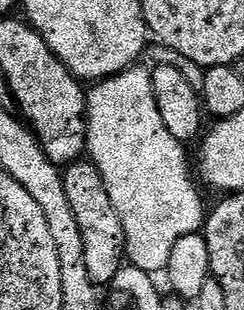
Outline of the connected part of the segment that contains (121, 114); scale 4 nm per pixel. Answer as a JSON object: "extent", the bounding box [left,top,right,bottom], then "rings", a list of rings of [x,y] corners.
{"extent":[87,64,206,275],"rings":[[[137,64],[128,70],[123,70],[121,74],[116,74],[113,78],[105,78],[103,82],[97,82],[87,91],[88,100],[88,149],[87,157],[96,165],[98,172],[102,172],[102,180],[106,184],[106,192],[110,192],[110,200],[114,203],[114,212],[118,212],[118,217],[122,219],[122,228],[124,229],[124,248],[126,258],[131,265],[135,266],[141,275],[156,274],[167,271],[170,264],[170,251],[174,244],[182,240],[182,236],[201,233],[204,229],[204,220],[206,217],[206,205],[200,199],[201,187],[194,177],[194,170],[188,167],[188,154],[185,143],[174,140],[170,136],[166,124],[162,124],[162,115],[158,112],[158,100],[154,100],[154,88],[152,87],[152,70],[144,67],[144,64]]]}

